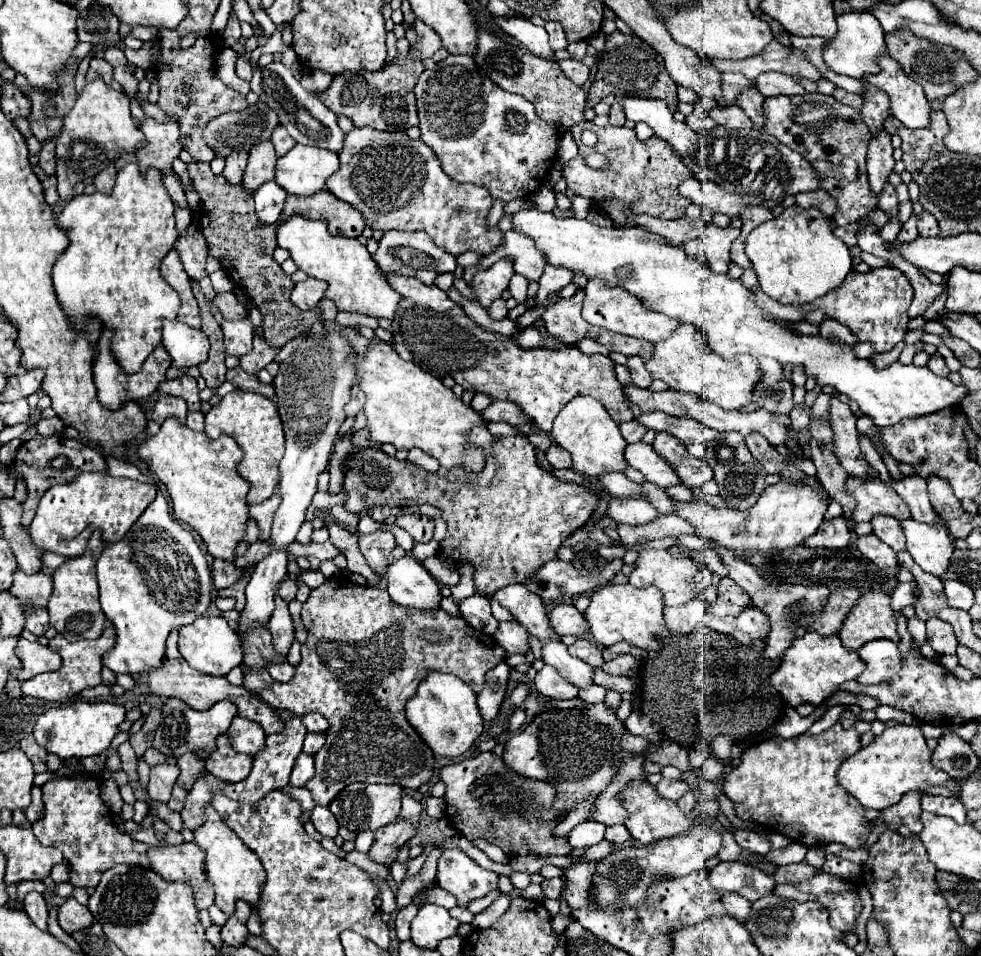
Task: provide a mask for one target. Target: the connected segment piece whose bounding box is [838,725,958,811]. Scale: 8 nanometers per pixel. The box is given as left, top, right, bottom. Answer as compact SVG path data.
M894 725L894 727L888 727L884 729L882 735L878 735L868 747L862 747L858 753L854 753L852 757L848 757L840 769L838 769L838 783L840 787L844 787L854 799L858 799L860 804L866 809L871 808L874 810L884 810L886 807L892 806L898 801L904 793L908 791L926 791L930 787L948 787L950 791L958 791L958 787L952 787L952 777L944 775L940 769L932 767L930 763L930 749L920 733L920 727L918 725Z

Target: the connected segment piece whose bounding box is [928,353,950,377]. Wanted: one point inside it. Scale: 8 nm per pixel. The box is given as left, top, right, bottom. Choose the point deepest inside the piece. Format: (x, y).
(936, 363)

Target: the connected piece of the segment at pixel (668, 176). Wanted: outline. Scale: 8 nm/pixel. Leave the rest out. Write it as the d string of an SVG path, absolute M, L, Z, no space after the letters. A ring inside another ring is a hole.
M592 121L580 123L571 129L577 145L582 145L581 135L584 129L590 129L598 135L598 143L588 149L580 147L580 155L564 163L564 177L568 189L577 196L590 197L596 201L600 209L604 209L614 225L622 225L628 219L628 213L648 213L660 219L680 219L684 217L686 207L690 205L686 199L678 195L678 185L692 177L688 167L674 155L674 151L658 137L650 137L648 141L638 141L634 129L628 127L596 127ZM590 151L598 151L608 157L610 165L606 171L594 171L584 165L584 155Z

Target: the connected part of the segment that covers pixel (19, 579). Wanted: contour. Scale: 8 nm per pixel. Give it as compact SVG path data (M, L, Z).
M16 569L14 583L8 589L8 593L26 603L26 605L22 605L24 615L26 615L26 629L38 637L44 635L44 631L48 629L46 605L48 605L50 593L52 593L52 577L46 571L26 575L24 571Z

